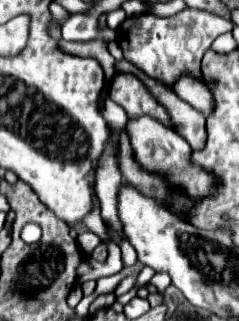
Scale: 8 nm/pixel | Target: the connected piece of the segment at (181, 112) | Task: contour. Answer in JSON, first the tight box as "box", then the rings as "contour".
{"box":[116,62,206,150],"contour":[[[118,62],[118,64],[116,64],[116,70],[118,70],[118,72],[130,72],[130,74],[134,74],[134,76],[138,76],[138,78],[146,84],[146,88],[150,90],[150,94],[152,94],[160,104],[164,104],[164,108],[166,108],[172,124],[174,124],[174,130],[176,130],[180,136],[184,136],[186,142],[188,142],[194,150],[200,150],[200,148],[204,146],[204,142],[206,142],[206,128],[204,128],[206,118],[204,118],[202,112],[198,112],[196,108],[192,108],[188,102],[180,100],[172,88],[164,86],[162,82],[158,82],[158,80],[154,80],[154,78],[144,76],[144,72],[138,70],[138,68],[136,68],[134,64],[130,64],[130,62]]]}

